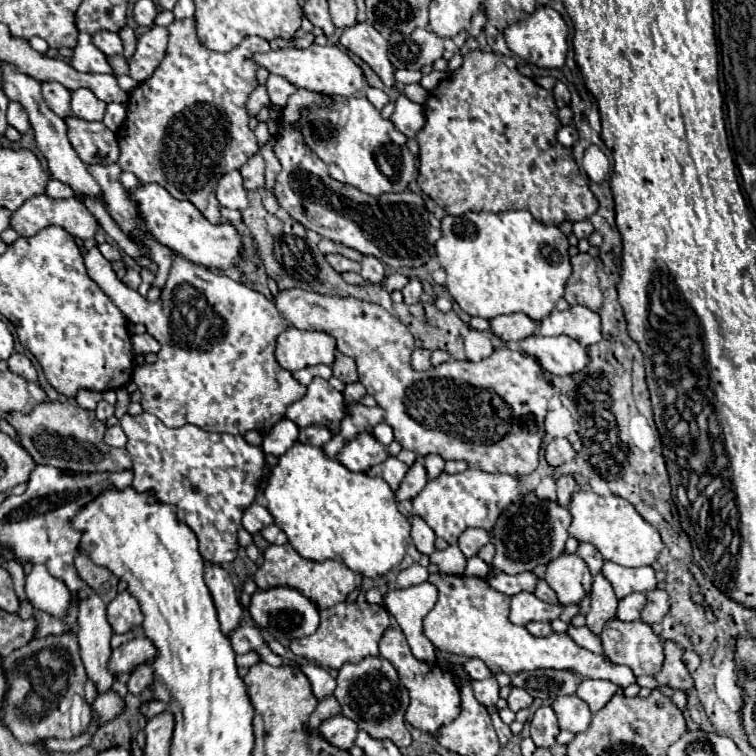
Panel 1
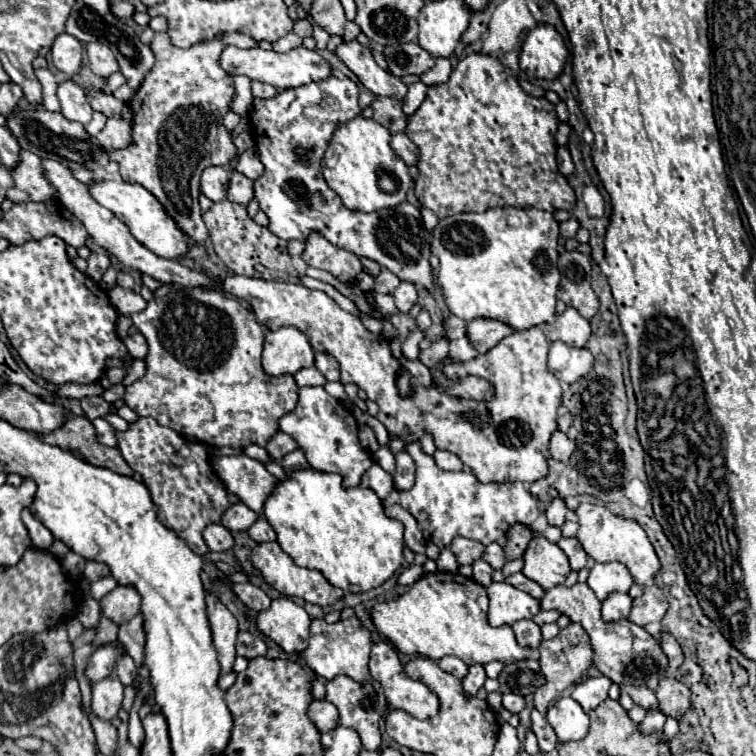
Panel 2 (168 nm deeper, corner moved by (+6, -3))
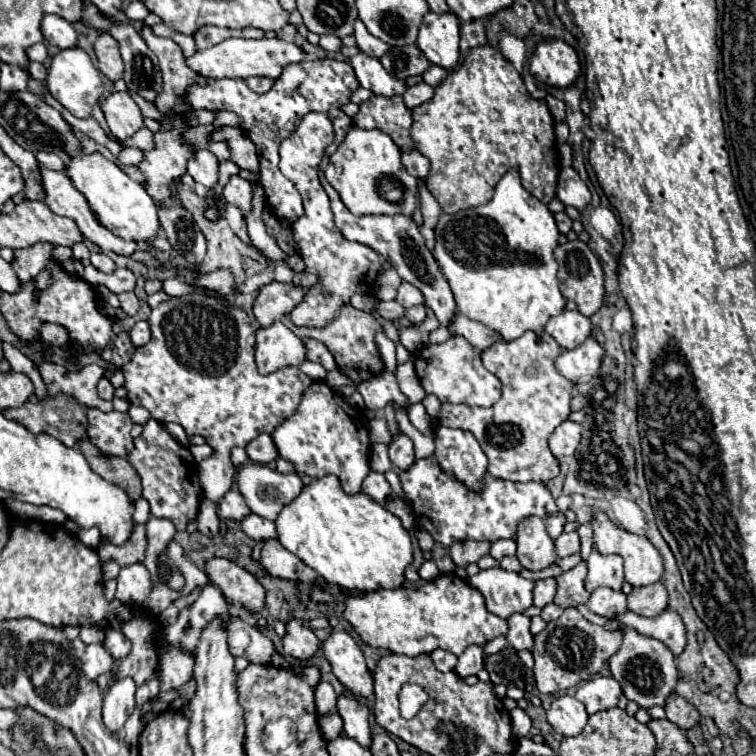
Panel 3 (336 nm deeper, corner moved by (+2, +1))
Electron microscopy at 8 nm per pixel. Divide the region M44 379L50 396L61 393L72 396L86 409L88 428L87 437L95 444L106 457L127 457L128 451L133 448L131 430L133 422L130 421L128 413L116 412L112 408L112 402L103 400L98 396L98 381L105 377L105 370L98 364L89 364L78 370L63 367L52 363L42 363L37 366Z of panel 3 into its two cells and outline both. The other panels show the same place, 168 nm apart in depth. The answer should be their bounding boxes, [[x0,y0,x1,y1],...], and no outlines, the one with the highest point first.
[[37,363,112,412],[86,407,133,457]]

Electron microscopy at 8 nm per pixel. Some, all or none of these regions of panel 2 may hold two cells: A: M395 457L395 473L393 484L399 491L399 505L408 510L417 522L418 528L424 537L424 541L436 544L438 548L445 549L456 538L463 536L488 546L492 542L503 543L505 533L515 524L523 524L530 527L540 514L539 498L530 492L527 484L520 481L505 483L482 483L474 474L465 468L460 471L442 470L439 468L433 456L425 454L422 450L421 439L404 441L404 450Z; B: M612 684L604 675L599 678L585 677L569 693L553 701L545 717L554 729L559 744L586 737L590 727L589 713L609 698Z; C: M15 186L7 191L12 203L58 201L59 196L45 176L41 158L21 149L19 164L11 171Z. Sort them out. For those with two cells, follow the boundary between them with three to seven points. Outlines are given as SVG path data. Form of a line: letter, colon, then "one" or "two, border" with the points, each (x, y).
A: two, border (403, 450), (414, 462), (415, 472), (411, 486), (399, 491)
B: two, border (569, 693), (578, 704), (588, 713)
C: one

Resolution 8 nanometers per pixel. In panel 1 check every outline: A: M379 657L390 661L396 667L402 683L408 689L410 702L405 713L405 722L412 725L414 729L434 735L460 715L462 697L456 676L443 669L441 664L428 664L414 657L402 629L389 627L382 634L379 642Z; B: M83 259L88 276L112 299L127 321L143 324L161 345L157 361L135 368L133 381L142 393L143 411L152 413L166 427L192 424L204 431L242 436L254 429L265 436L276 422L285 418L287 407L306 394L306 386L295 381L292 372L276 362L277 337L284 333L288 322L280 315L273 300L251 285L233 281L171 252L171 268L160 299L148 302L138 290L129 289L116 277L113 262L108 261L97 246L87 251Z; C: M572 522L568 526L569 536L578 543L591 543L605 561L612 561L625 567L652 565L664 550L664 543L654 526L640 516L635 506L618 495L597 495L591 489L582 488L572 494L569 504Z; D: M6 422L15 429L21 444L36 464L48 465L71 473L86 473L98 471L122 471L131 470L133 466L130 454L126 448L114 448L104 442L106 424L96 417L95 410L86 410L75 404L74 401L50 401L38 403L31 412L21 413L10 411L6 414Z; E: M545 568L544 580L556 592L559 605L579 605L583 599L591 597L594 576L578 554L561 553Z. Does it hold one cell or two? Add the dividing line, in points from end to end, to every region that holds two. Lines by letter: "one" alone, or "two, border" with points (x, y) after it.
A: one
B: one
C: one
D: one
E: one

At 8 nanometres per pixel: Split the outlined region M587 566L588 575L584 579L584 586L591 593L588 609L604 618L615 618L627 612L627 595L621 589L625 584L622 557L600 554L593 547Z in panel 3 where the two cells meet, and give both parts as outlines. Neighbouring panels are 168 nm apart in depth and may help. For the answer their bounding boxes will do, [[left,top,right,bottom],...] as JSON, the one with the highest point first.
[[584,547,625,593],[587,587,627,618]]

